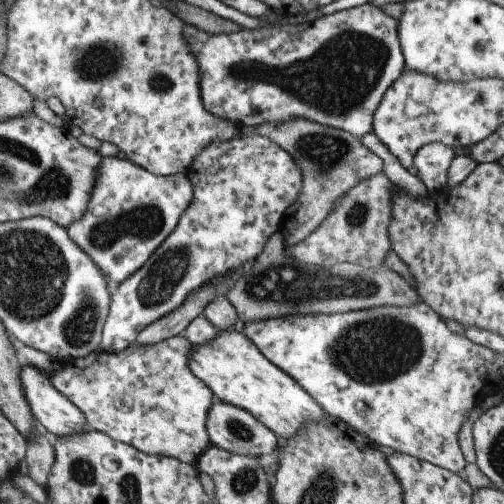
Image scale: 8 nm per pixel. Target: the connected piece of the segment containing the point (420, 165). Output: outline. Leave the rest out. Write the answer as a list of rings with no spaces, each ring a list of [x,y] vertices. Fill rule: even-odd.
[[[428,143],[420,148],[413,160],[419,184],[424,184],[428,192],[446,188],[447,172],[456,152],[442,143]]]

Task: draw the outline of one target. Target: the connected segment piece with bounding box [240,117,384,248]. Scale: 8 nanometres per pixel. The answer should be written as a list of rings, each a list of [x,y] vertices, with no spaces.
[[[296,117],[291,121],[276,121],[275,124],[270,121],[257,127],[246,125],[240,131],[242,136],[262,135],[272,139],[272,142],[287,150],[301,168],[302,190],[299,197],[284,211],[276,228],[283,236],[284,248],[295,245],[312,234],[330,214],[332,205],[353,186],[383,172],[384,161],[368,150],[358,137],[307,118]]]

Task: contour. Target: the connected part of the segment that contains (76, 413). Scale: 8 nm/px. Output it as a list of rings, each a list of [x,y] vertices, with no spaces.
[[[22,365],[19,374],[31,413],[48,432],[60,436],[90,431],[82,412],[52,386],[44,371]]]

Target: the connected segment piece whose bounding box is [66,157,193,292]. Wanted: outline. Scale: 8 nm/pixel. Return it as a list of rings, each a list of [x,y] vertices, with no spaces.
[[[102,157],[103,160],[100,161],[99,169],[95,172],[95,185],[93,186],[90,200],[87,204],[87,209],[82,217],[74,222],[71,222],[67,226],[68,234],[70,238],[78,245],[80,248],[88,254],[90,258],[98,265],[101,273],[105,274],[105,277],[109,280],[109,287],[112,292],[116,290],[116,287],[126,278],[130,277],[136,271],[140,270],[141,266],[150,258],[151,254],[168,238],[168,235],[176,228],[180,217],[184,214],[184,211],[190,206],[193,199],[193,186],[190,182],[190,178],[186,172],[176,173],[170,176],[155,175],[148,172],[144,167],[138,166],[128,159],[122,159],[118,157]]]

